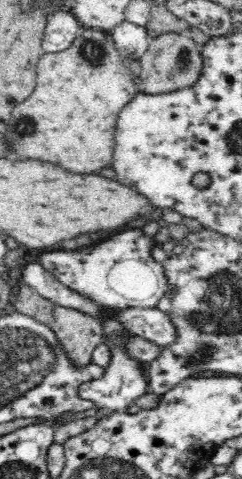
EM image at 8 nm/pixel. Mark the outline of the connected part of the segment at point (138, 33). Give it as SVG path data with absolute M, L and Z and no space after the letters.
M124 21L113 28L109 35L121 57L139 59L149 48L150 40L147 35L147 27L136 26Z

